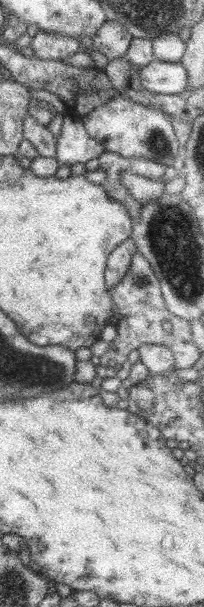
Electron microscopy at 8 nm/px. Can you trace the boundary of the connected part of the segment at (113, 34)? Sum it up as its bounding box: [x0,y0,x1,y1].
[92,21,132,60]

